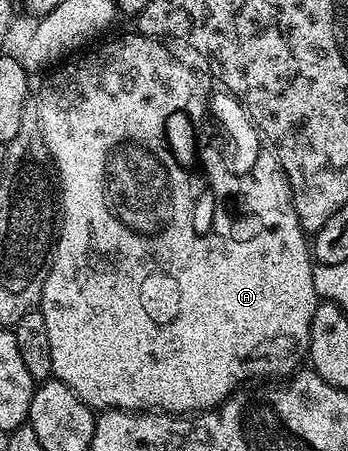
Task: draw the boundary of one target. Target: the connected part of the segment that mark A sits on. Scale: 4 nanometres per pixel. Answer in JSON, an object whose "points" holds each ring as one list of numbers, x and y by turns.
{"points":[[132,35,109,40,106,44,98,43,94,52,82,51,78,60,70,59,65,62,70,64,62,63,62,68,51,73,38,92,36,89,39,126,53,163,59,166,59,235,47,282,43,286,39,311,46,319,52,375,63,381,90,408,192,414,216,409,218,404,229,399,246,382,258,378,285,378,298,371,300,364,297,363,306,359,309,350,311,318,319,303,313,281,315,261,311,255,310,241,295,214,293,191,283,166,277,160,277,153,269,150,259,156,251,178,245,180,245,188,237,192,237,204,225,208,224,194,213,192,213,184,219,183,221,175,227,172,227,160,209,153,208,144,213,140,214,128,210,115,210,89,205,89,200,74,188,68,183,61,176,60,161,45,164,43,160,39]]}

